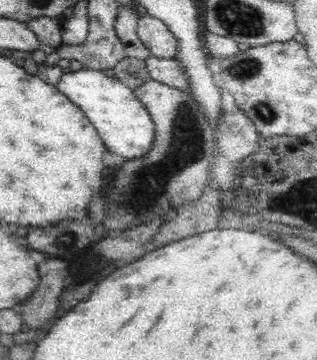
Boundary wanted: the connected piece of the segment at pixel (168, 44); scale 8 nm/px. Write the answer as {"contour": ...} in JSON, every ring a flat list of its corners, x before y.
{"contour":[[142,16,136,26,139,40,148,48,150,55,160,59,178,57,179,43,174,34,158,18]]}

